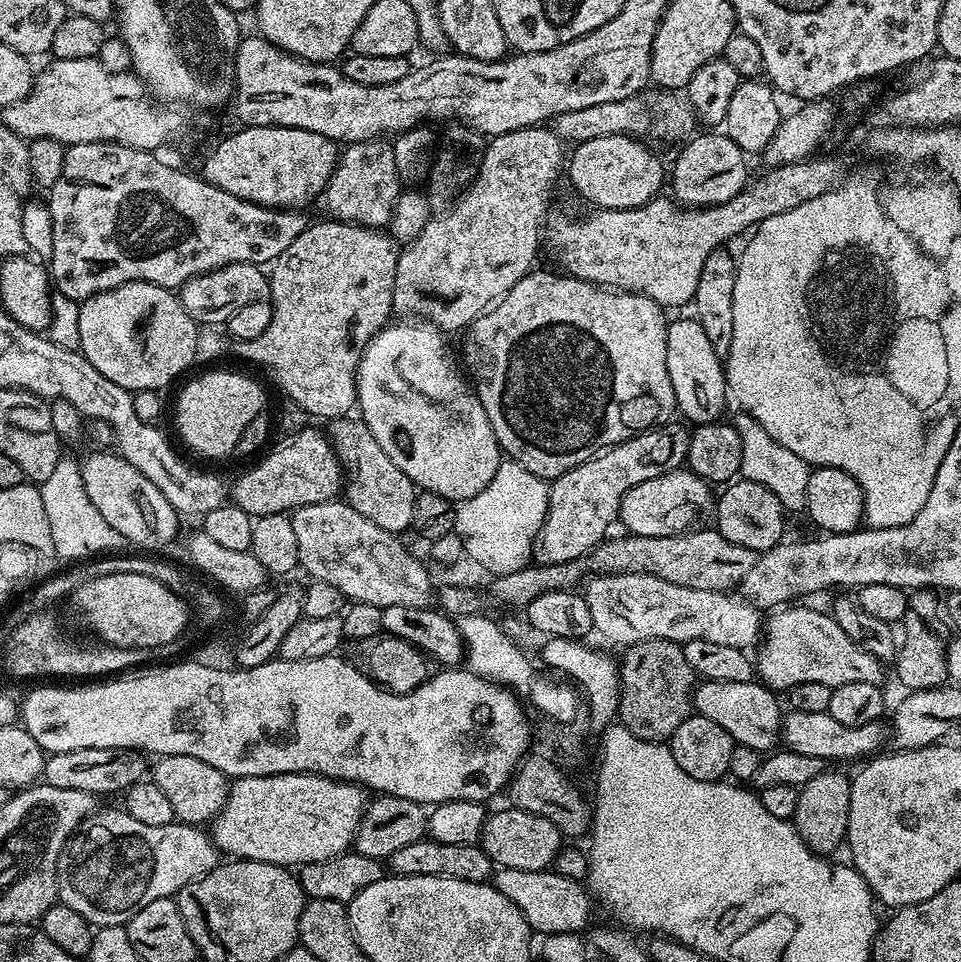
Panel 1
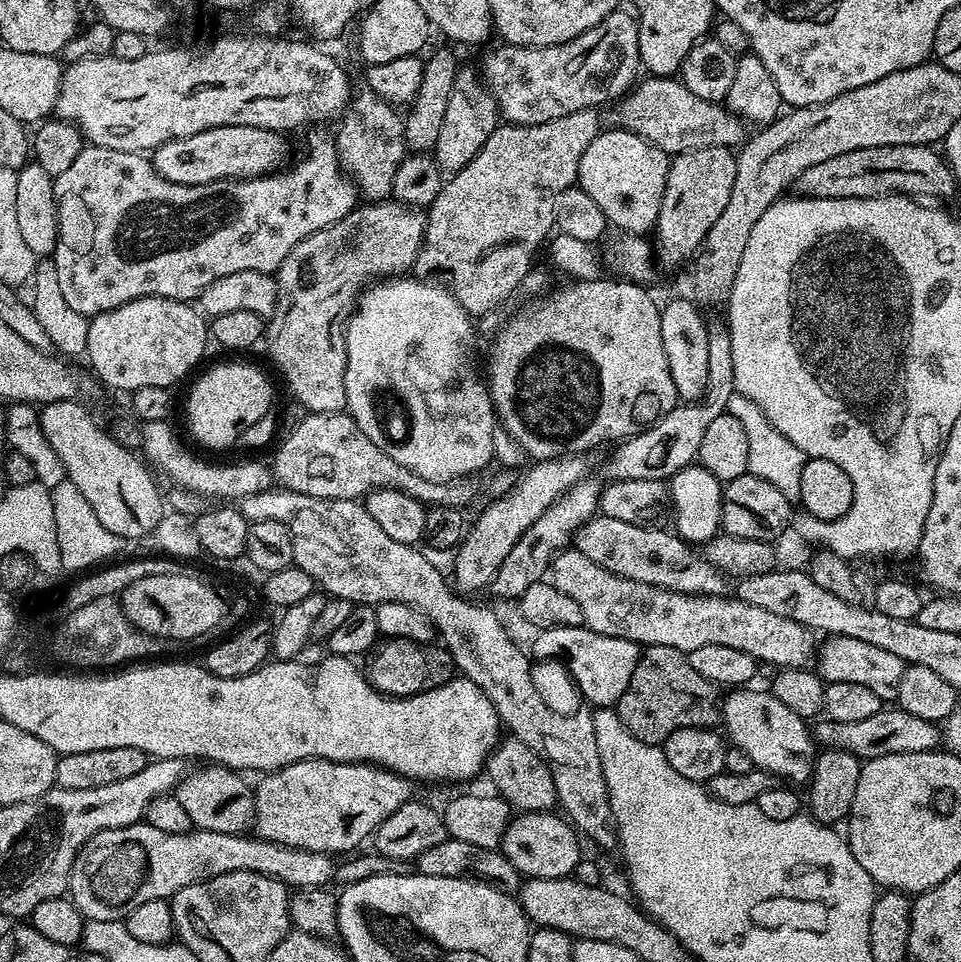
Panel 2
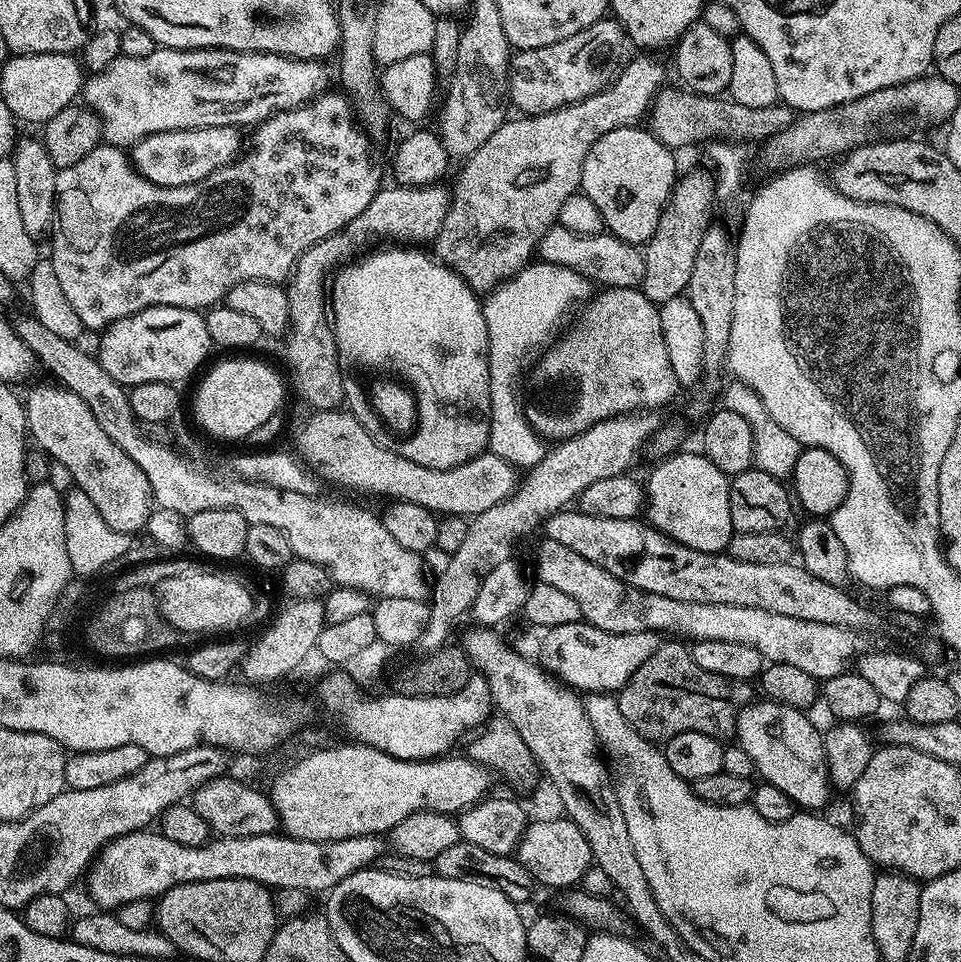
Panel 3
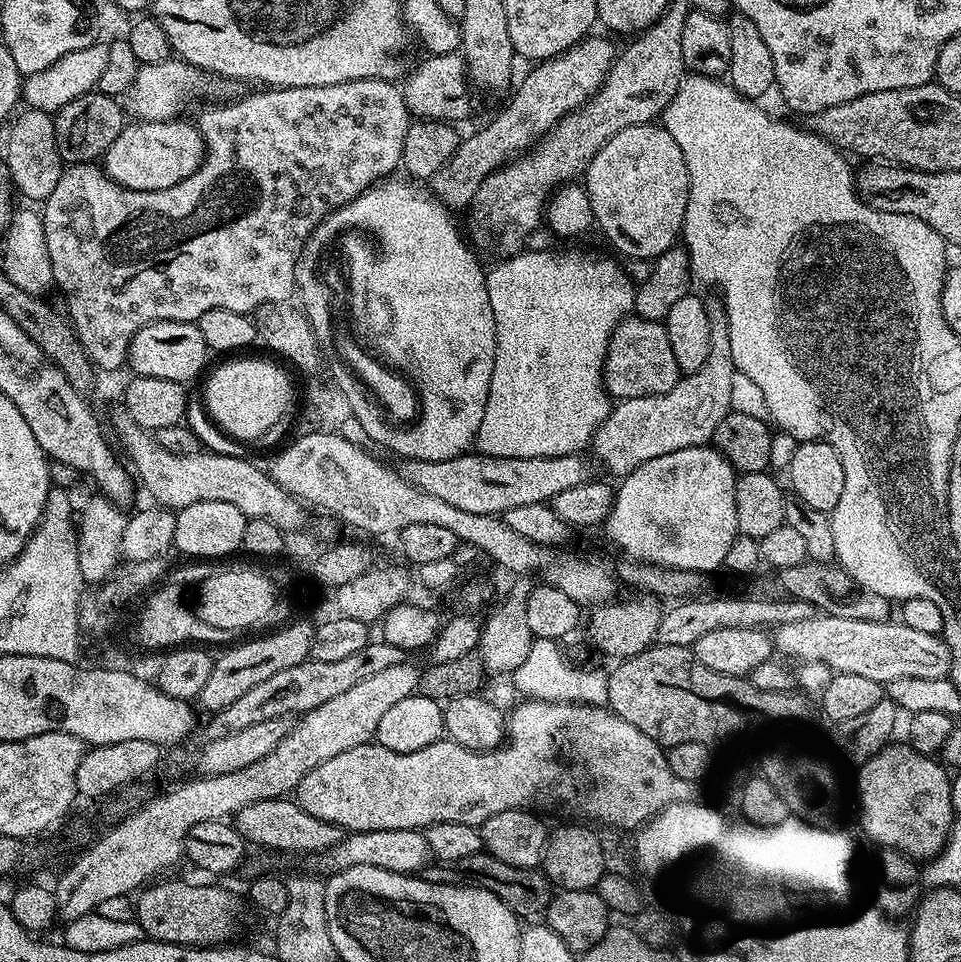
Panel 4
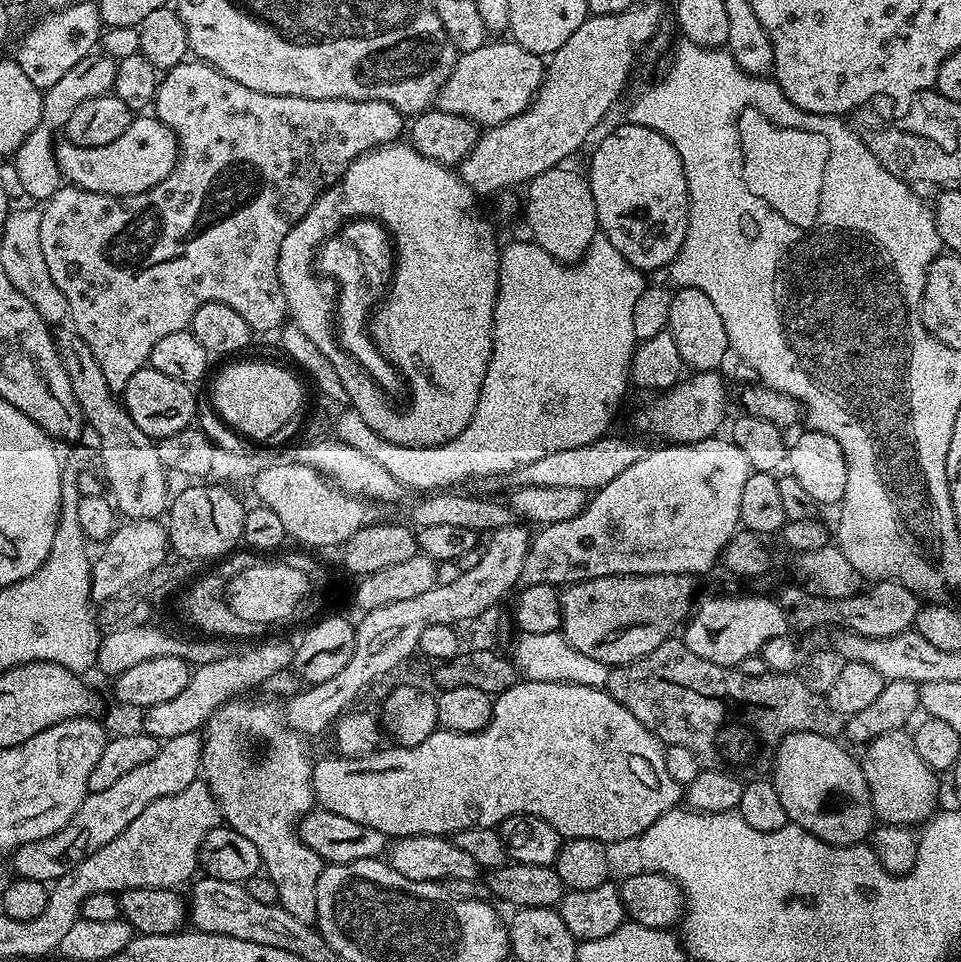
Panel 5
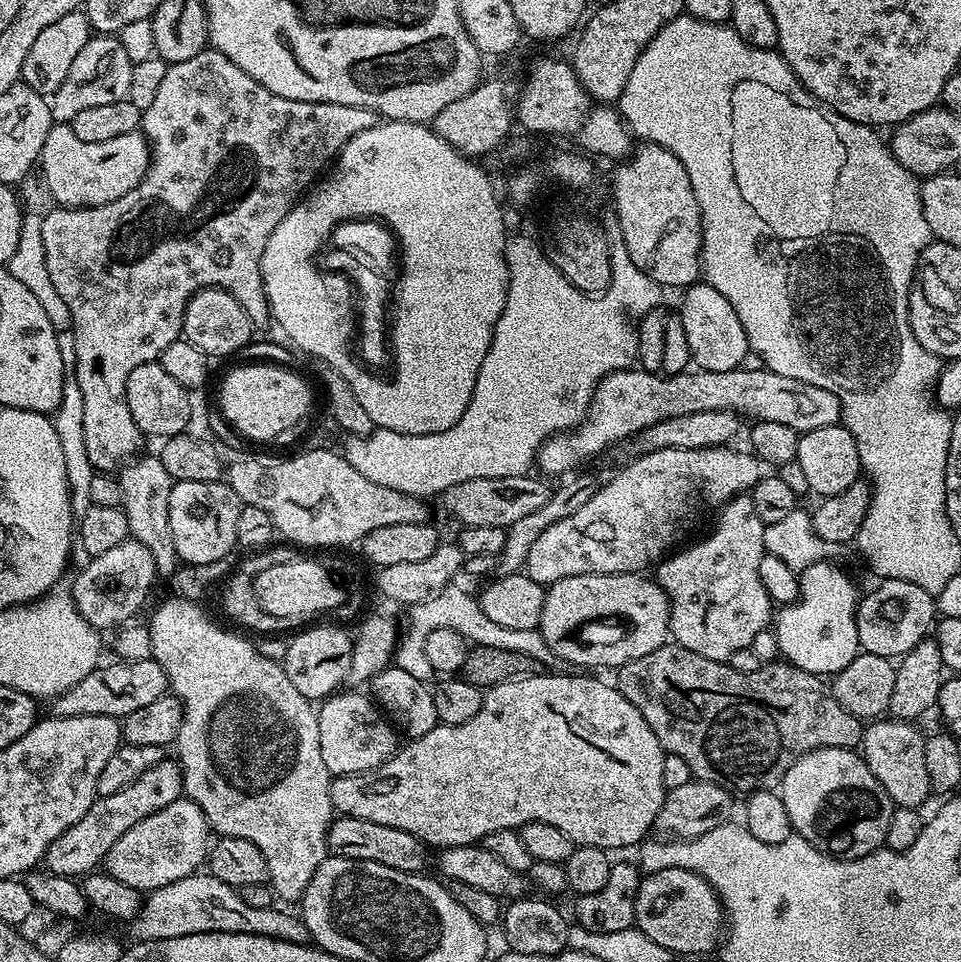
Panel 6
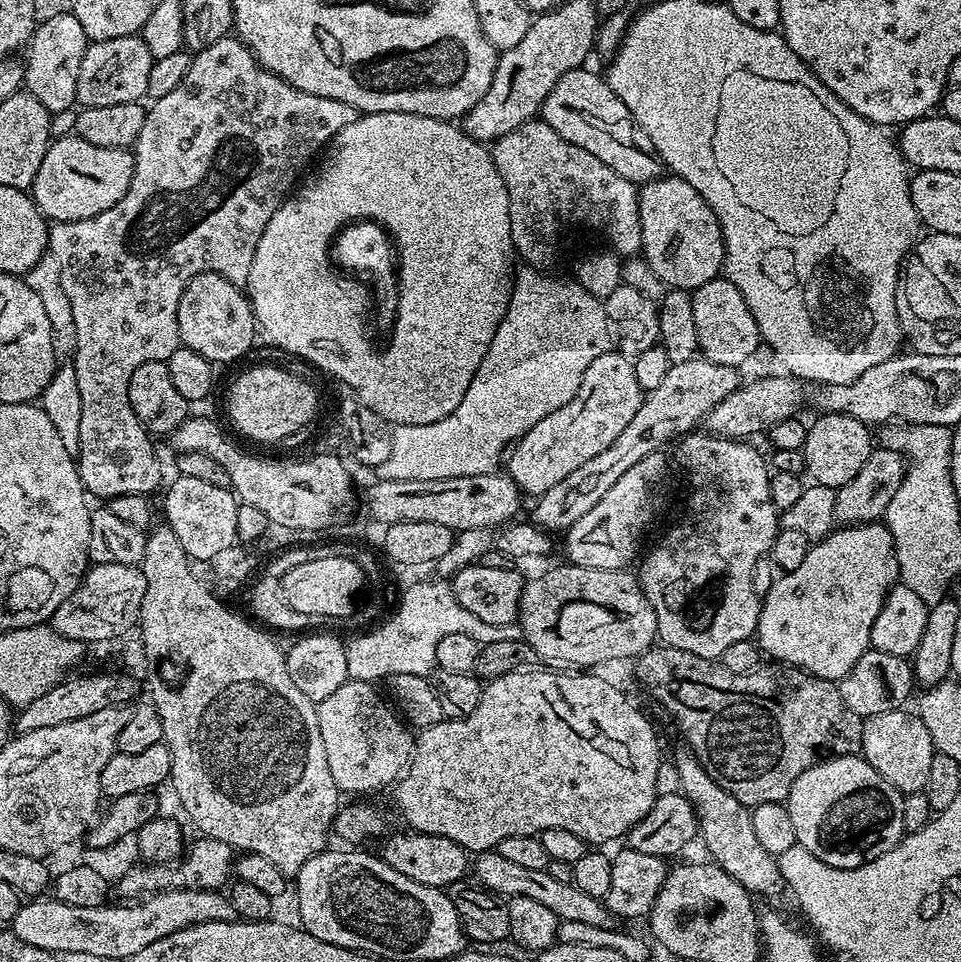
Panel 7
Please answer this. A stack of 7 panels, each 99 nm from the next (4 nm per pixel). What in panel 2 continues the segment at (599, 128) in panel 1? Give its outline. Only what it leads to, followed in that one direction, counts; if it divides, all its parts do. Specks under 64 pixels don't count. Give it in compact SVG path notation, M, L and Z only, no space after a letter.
M649 75L644 79L613 107L617 107L612 112L611 123L615 127L638 134L669 154L703 150L710 146L735 149L743 145L746 139L745 121L723 103L715 104L706 102L706 98L696 97L691 90L686 90L683 82L671 76Z

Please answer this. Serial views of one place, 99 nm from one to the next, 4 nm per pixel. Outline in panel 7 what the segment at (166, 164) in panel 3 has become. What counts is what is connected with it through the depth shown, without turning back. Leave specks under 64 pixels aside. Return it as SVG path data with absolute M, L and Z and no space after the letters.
M75 134L57 136L49 143L46 154L42 158L42 166L38 166L38 174L34 178L30 195L38 210L52 222L78 222L82 218L94 218L94 214L102 214L102 210L110 210L118 198L130 190L130 182L134 178L136 157L127 148L107 148L106 146L90 146L83 138Z

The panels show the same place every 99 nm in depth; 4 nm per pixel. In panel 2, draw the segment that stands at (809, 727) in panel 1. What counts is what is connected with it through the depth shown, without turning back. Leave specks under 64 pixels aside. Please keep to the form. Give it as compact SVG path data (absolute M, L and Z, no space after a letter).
M898 706L881 707L878 714L865 718L862 722L834 722L824 718L816 726L814 740L817 745L846 750L850 754L859 756L861 761L882 758L886 754L931 752L939 745L936 743L940 740L940 732L936 729L939 727L933 721L914 718L909 712Z

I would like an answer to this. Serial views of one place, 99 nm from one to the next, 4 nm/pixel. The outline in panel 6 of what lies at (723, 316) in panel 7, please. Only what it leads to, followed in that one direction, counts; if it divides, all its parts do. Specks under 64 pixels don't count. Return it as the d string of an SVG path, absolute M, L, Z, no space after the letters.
M693 282L683 289L684 297L680 300L680 312L678 318L682 322L682 330L686 330L686 342L690 346L692 364L701 372L721 372L722 370L734 370L745 363L750 356L746 330L742 330L742 322L738 322L738 314L726 297L718 294L714 286L703 282Z

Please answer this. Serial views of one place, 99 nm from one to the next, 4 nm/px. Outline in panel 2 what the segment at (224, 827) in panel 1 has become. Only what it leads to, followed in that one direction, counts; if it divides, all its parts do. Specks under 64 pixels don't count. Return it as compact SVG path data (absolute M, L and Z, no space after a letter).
M299 760L287 764L277 772L267 773L260 785L255 785L256 818L254 821L255 835L262 840L269 840L291 848L305 848L315 852L352 854L364 839L371 837L376 828L394 810L398 810L406 801L413 799L413 781L390 772L375 764L347 764L333 760Z

